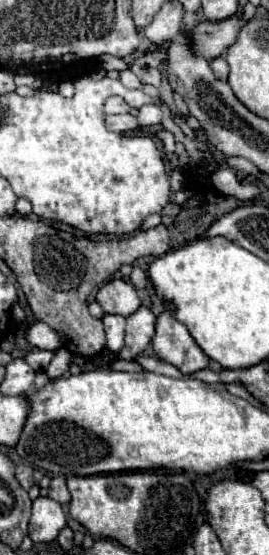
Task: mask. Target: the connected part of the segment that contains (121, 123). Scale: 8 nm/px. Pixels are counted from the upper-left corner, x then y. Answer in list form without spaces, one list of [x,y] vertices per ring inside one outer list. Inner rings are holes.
[[[109,115],[107,117],[107,129],[109,131],[117,131],[117,133],[123,133],[123,131],[135,131],[139,127],[137,123],[137,117],[135,115]]]

